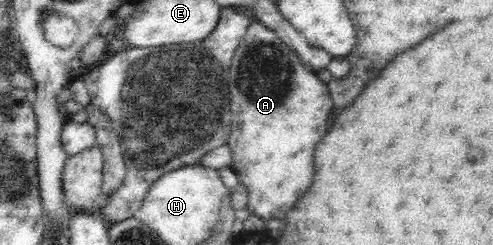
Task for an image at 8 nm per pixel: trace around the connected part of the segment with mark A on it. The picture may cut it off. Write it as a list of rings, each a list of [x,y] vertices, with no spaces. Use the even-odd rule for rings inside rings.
[[[253,21],[243,35],[240,45],[234,52],[230,69],[230,77],[228,77],[228,87],[230,89],[230,111],[232,118],[232,129],[227,139],[227,146],[232,151],[230,167],[237,174],[237,181],[244,185],[247,189],[247,209],[251,214],[257,215],[264,220],[279,219],[284,221],[286,213],[290,211],[299,200],[299,197],[306,193],[306,190],[312,185],[312,177],[314,177],[314,149],[318,145],[318,141],[324,137],[324,133],[328,131],[328,116],[333,109],[334,102],[330,96],[329,86],[324,84],[317,76],[314,70],[310,70],[302,64],[300,56],[290,46],[283,42],[274,30],[266,27],[260,22]]]

